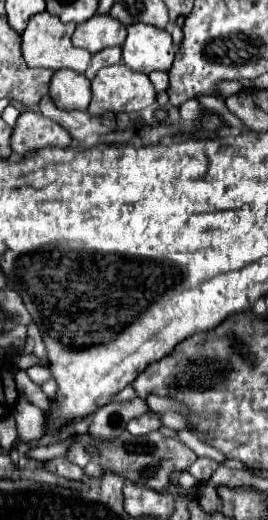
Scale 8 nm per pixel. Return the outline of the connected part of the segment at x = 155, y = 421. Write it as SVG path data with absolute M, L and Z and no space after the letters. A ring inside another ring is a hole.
M147 412L139 418L133 418L129 424L127 424L127 430L135 436L143 436L143 434L149 434L153 430L159 430L161 428L161 418L159 414L155 412Z

